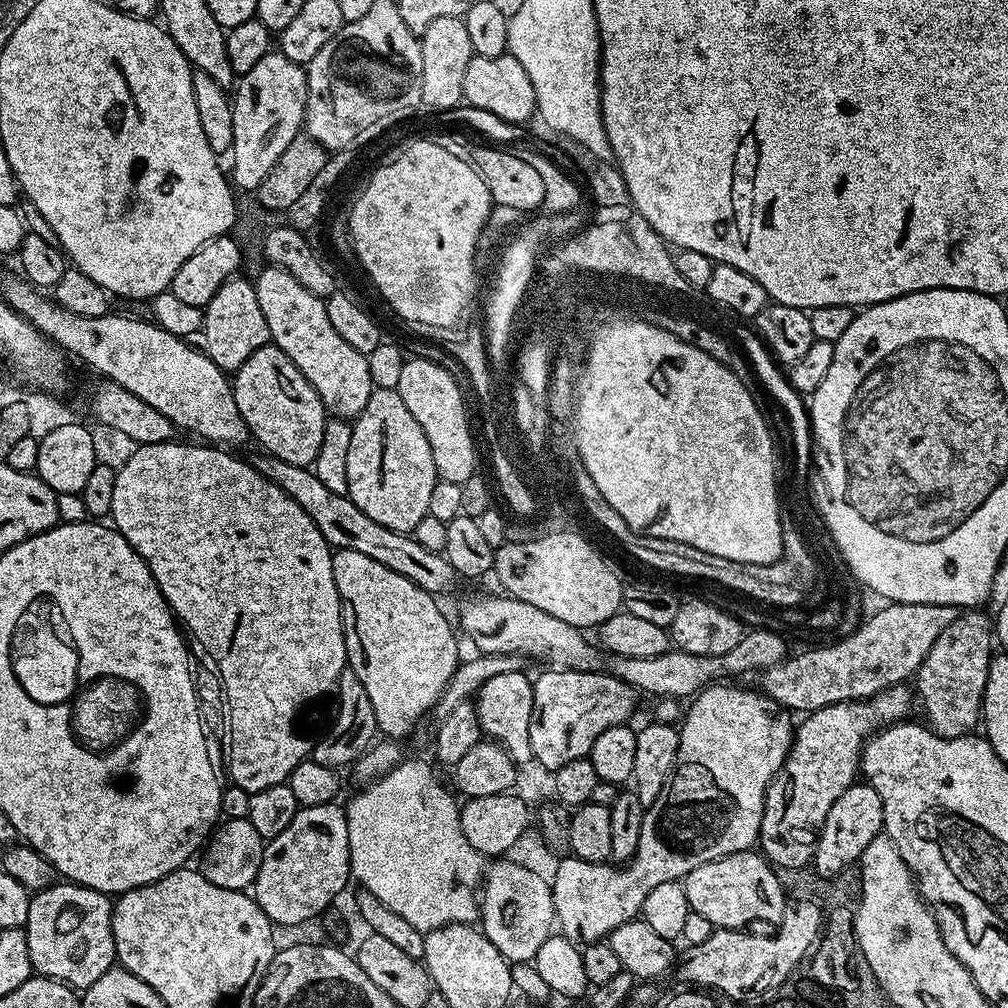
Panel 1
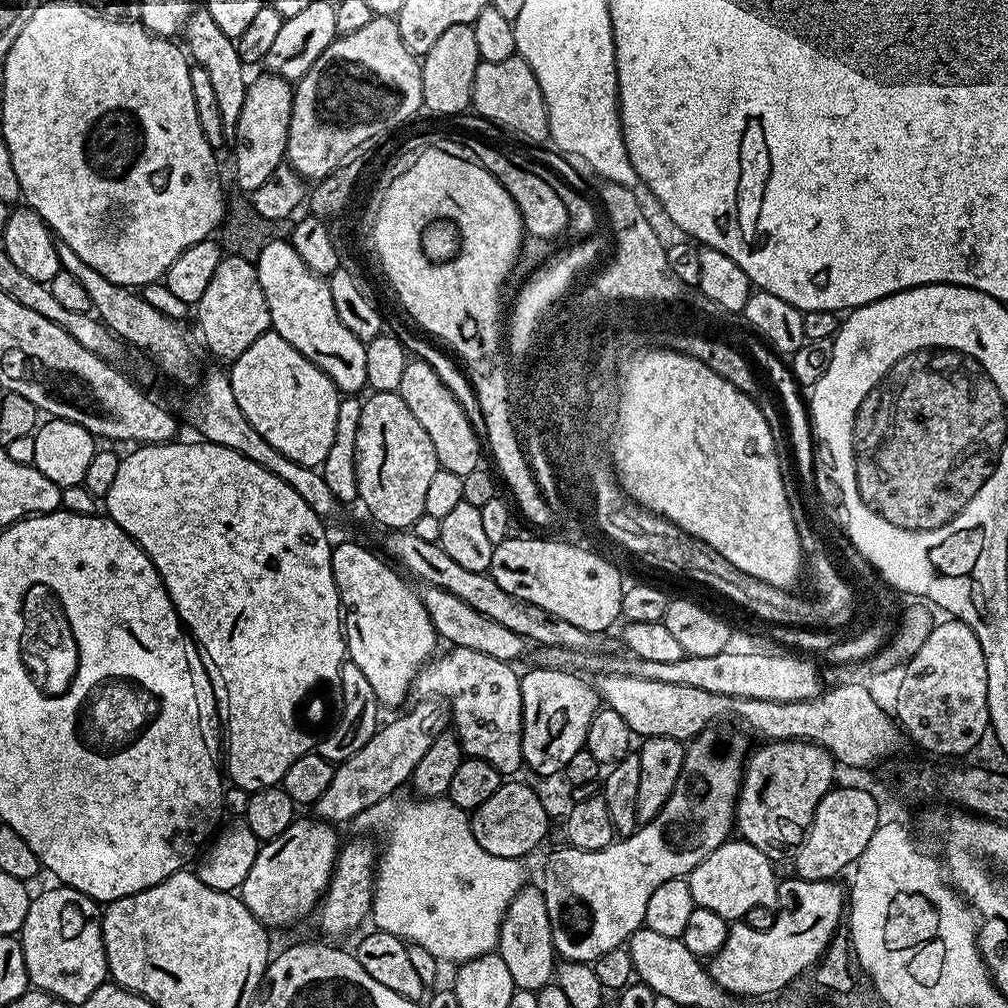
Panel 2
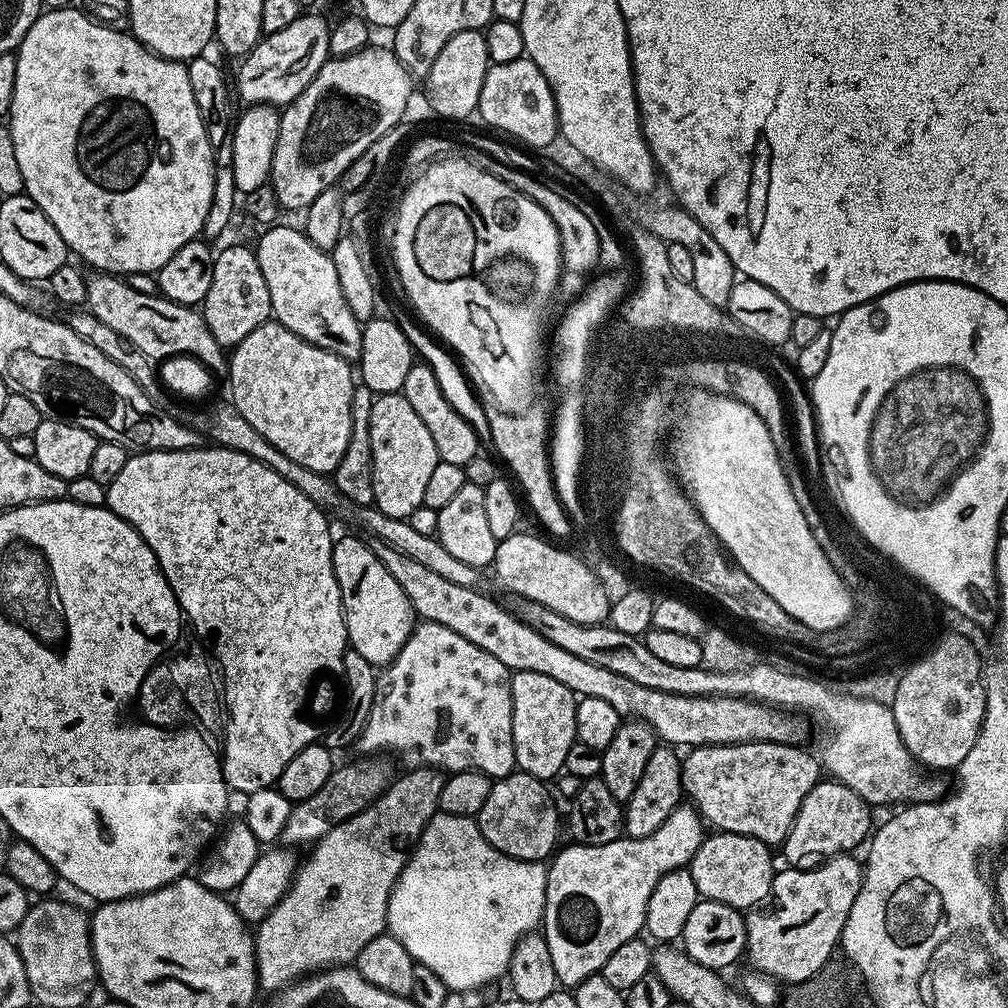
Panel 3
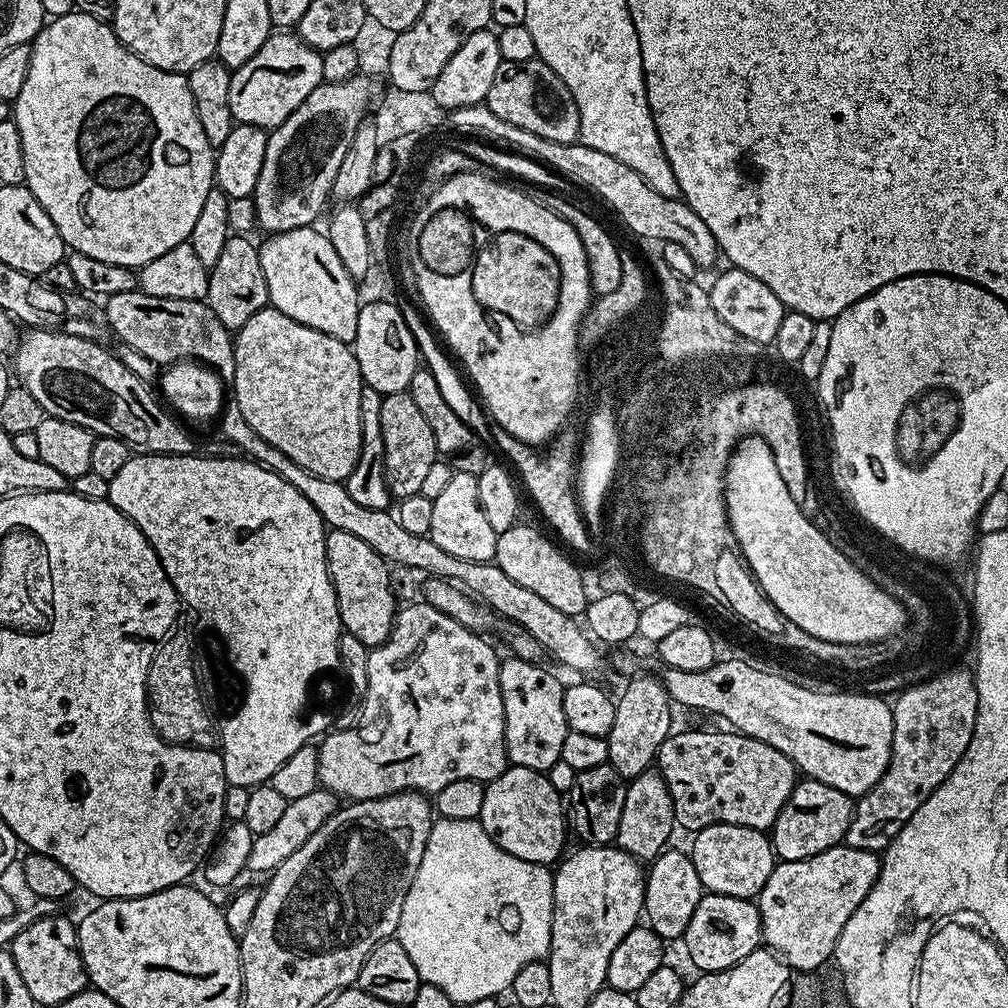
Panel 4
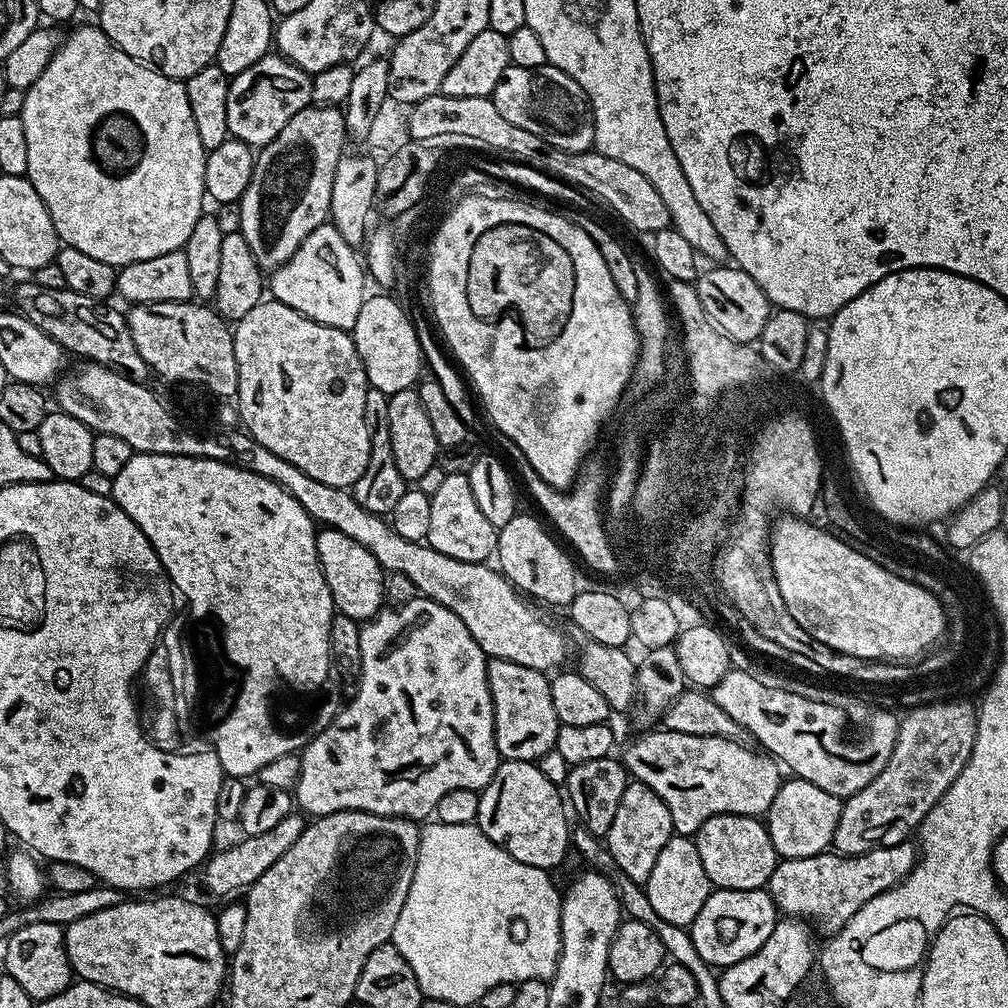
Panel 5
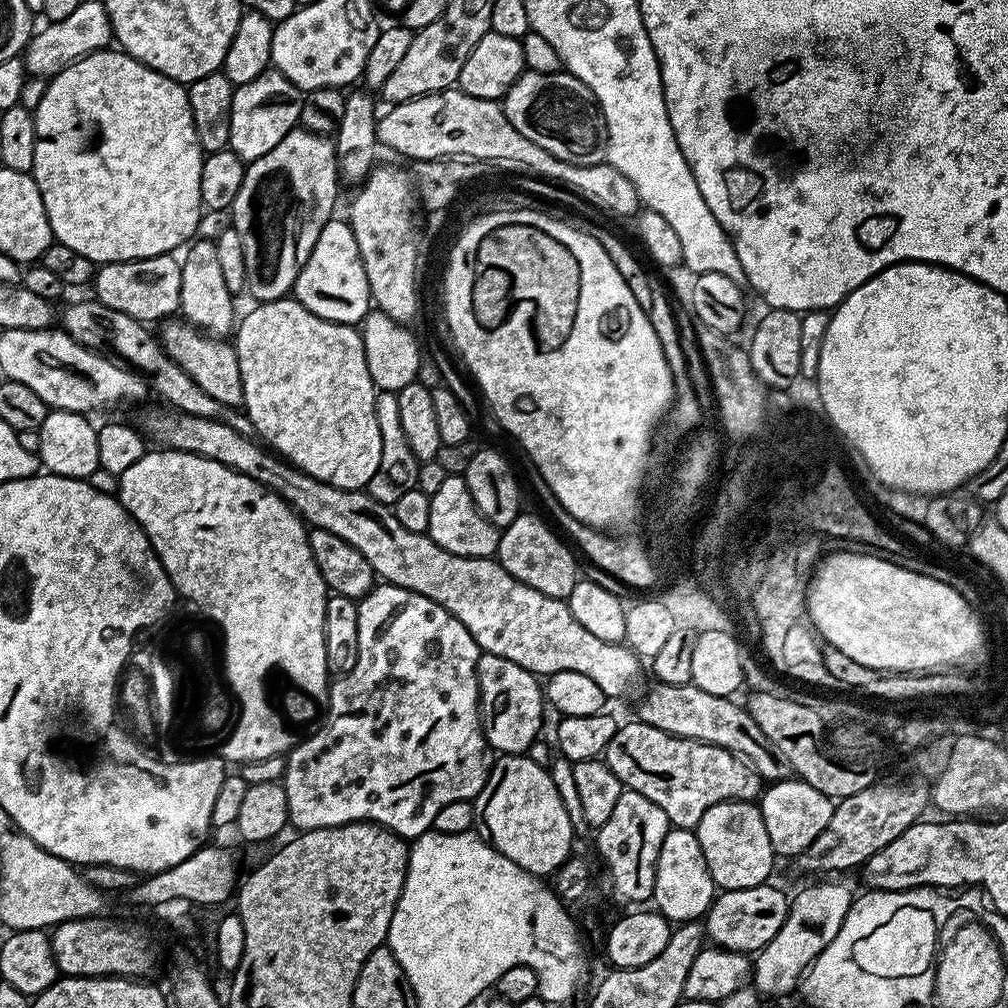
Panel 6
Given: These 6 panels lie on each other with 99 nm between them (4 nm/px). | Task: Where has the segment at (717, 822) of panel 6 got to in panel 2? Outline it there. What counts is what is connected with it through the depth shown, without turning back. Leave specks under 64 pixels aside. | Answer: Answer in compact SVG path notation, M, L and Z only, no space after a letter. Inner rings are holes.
M729 838L724 841L714 854L710 854L701 864L694 866L686 879L690 886L690 894L695 907L714 910L714 914L722 914L729 922L740 922L745 919L747 912L755 908L777 907L776 889L778 875L773 861L769 860L758 846L750 846L743 838Z

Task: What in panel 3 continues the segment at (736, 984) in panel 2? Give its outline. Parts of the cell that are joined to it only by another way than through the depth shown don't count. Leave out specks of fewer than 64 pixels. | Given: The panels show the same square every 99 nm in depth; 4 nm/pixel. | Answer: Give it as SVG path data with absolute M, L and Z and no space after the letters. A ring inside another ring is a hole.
M852 854L830 856L823 864L818 864L815 868L793 868L788 866L785 867L785 872L777 871L775 875L773 875L772 890L770 893L770 905L772 904L772 909L770 909L769 912L760 912L764 910L752 910L744 917L744 925L746 926L746 942L744 943L746 960L749 960L749 962L752 963L749 965L751 965L755 971L764 972L767 976L771 976L773 980L791 986L794 984L801 984L804 980L809 980L812 975L818 974L822 970L823 964L831 959L837 951L838 945L841 943L844 934L844 924L847 922L850 910L854 906L854 902L860 893L860 886L862 883L862 864L861 861L856 861L854 857L855 855Z

